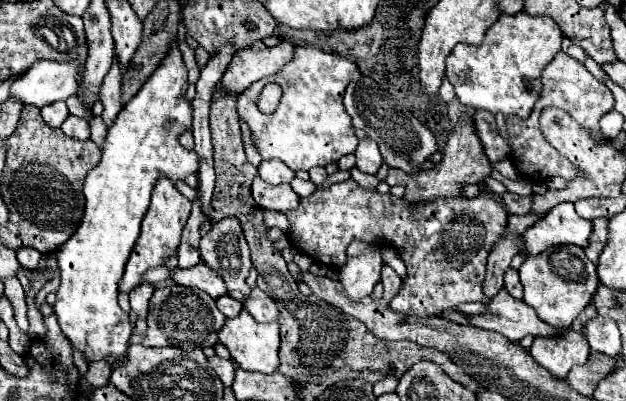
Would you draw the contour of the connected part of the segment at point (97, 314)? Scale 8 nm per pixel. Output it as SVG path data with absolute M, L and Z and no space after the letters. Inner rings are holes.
M171 44L171 54L167 54L135 98L123 106L113 126L107 130L103 158L85 178L85 216L75 236L57 250L61 286L53 308L63 334L89 362L107 356L115 356L117 362L125 360L131 324L129 316L117 304L117 288L129 254L139 238L141 220L149 208L153 186L159 176L167 176L177 184L199 170L199 154L179 144L179 136L193 126L193 108L185 97L188 85L181 52L177 44Z

